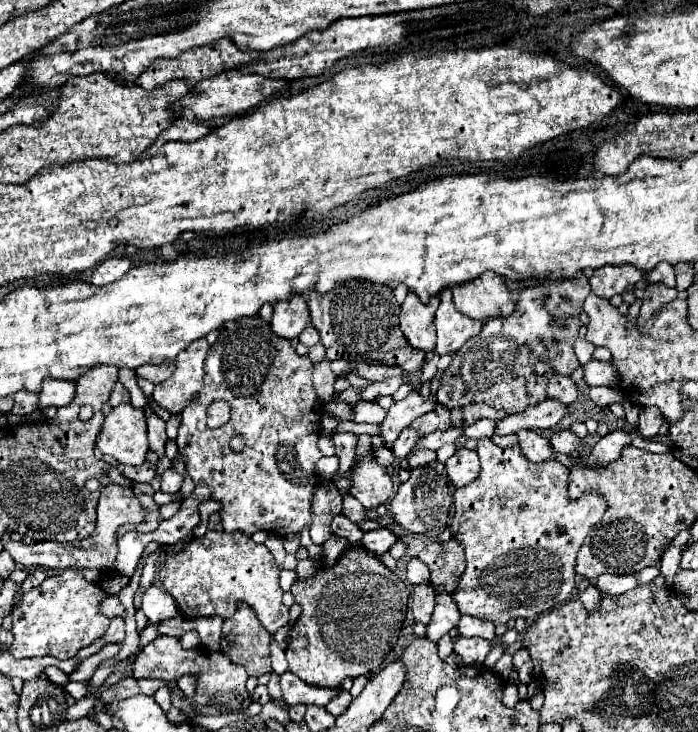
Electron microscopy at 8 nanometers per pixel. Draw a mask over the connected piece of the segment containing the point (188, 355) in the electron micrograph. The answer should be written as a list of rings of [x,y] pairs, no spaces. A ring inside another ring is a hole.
[[[206,338],[194,340],[176,356],[176,370],[162,384],[154,386],[152,398],[170,414],[180,414],[198,394],[204,380],[204,358],[210,350]]]

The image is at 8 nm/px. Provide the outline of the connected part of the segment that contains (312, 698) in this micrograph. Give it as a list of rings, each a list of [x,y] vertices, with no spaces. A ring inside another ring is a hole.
[[[288,670],[280,676],[280,686],[288,706],[294,706],[294,704],[326,706],[330,700],[334,700],[340,694],[340,688],[314,688],[302,682],[298,676],[290,674]]]

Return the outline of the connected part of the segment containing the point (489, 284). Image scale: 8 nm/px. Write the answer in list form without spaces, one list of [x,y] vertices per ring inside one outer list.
[[[484,272],[478,280],[456,286],[454,304],[458,312],[482,322],[488,318],[510,316],[516,308],[504,278],[494,272]]]

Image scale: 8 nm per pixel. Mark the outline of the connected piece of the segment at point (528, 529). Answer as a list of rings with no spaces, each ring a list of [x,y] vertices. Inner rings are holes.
[[[480,438],[478,440],[478,448],[476,448],[478,456],[480,456],[480,466],[482,466],[482,472],[480,476],[464,486],[464,488],[458,488],[456,490],[456,496],[454,496],[454,504],[456,504],[456,516],[452,520],[452,534],[454,538],[458,538],[462,544],[464,544],[464,552],[466,552],[466,570],[464,574],[460,576],[460,582],[454,590],[454,602],[460,610],[460,614],[470,614],[470,616],[478,616],[478,618],[484,618],[484,620],[490,620],[494,624],[506,624],[508,620],[512,618],[524,618],[524,620],[536,620],[542,612],[548,612],[552,608],[556,608],[558,604],[564,604],[570,596],[572,596],[572,590],[576,586],[576,572],[574,572],[574,566],[576,566],[576,554],[584,542],[584,538],[588,536],[588,532],[594,528],[594,524],[602,518],[602,514],[606,512],[606,500],[602,498],[600,492],[586,492],[586,496],[582,496],[580,500],[568,500],[566,498],[566,484],[568,484],[568,474],[570,470],[558,462],[556,458],[548,458],[544,462],[530,462],[526,456],[522,456],[522,448],[520,446],[510,446],[510,448],[498,448],[490,438]]]

